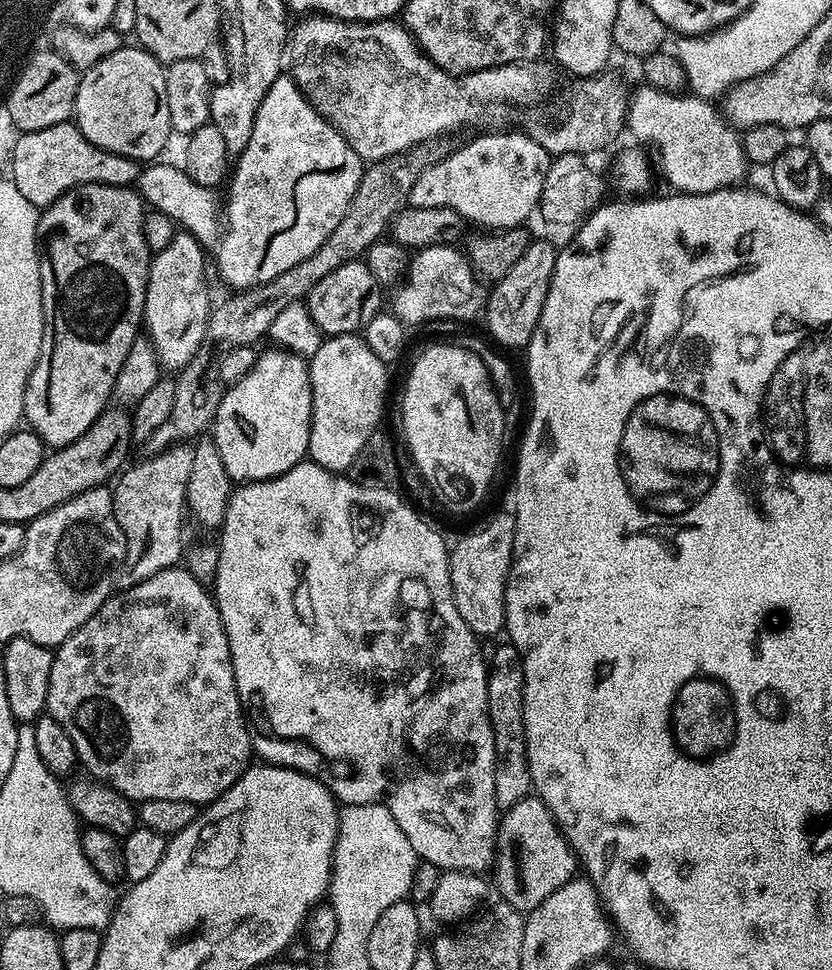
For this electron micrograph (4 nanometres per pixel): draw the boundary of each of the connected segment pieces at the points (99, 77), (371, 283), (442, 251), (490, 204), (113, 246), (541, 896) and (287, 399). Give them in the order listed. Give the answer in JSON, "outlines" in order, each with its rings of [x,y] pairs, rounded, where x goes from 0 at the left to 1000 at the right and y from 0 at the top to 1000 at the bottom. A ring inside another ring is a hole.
{"outlines":[[[[145,47],[137,56],[123,60],[112,70],[105,71],[96,79],[89,127],[96,137],[113,151],[165,167],[183,167],[202,148],[208,139],[204,126],[204,109],[200,105],[198,67],[167,47]]],[[[436,267],[416,270],[416,274],[406,274],[368,307],[368,312],[377,332],[385,337],[391,347],[416,346],[428,344],[436,339],[438,335],[458,321],[457,301],[459,295],[450,287],[450,282],[442,277]]],[[[519,252],[504,257],[496,263],[500,265],[489,269],[483,292],[475,298],[476,306],[469,314],[487,335],[510,334],[513,330],[563,330],[578,325],[584,313],[583,298],[577,298],[578,290],[564,274],[561,263],[543,255],[548,254]]],[[[596,136],[593,140],[577,140],[573,144],[567,144],[564,148],[555,149],[554,153],[552,149],[552,152],[544,155],[535,165],[528,165],[525,169],[516,171],[498,188],[498,196],[495,197],[493,210],[494,213],[498,214],[540,214],[541,216],[546,216],[559,228],[569,227],[570,230],[578,231],[578,233],[582,234],[578,236],[582,237],[609,237],[613,235],[623,235],[633,232],[638,219],[645,215],[660,168],[661,159],[644,144],[643,139],[635,138],[635,140],[629,140],[625,136]]],[[[97,190],[94,195],[96,205],[87,206],[85,201],[72,202],[66,209],[48,219],[47,246],[50,248],[50,267],[48,270],[48,286],[50,287],[50,315],[53,316],[53,347],[46,365],[46,373],[34,391],[29,407],[28,432],[34,433],[32,440],[42,445],[59,463],[77,463],[89,457],[96,449],[103,447],[106,441],[131,420],[135,412],[137,394],[142,390],[142,381],[147,381],[147,373],[151,373],[151,365],[156,365],[156,357],[169,345],[173,333],[173,312],[175,311],[175,295],[178,294],[178,278],[184,275],[185,264],[178,258],[178,249],[173,240],[175,224],[175,207],[167,197],[159,192],[142,190]]],[[[643,819],[627,823],[627,827],[600,842],[594,874],[594,900],[596,911],[601,914],[600,927],[627,942],[645,936],[695,899],[695,884],[688,870],[668,849],[659,832]]],[[[314,362],[305,381],[270,403],[257,434],[257,453],[262,468],[267,468],[267,480],[272,480],[276,494],[288,499],[337,491],[370,470],[375,446],[375,395],[370,389],[370,375],[367,368],[355,367],[351,363],[326,362]]]]}

